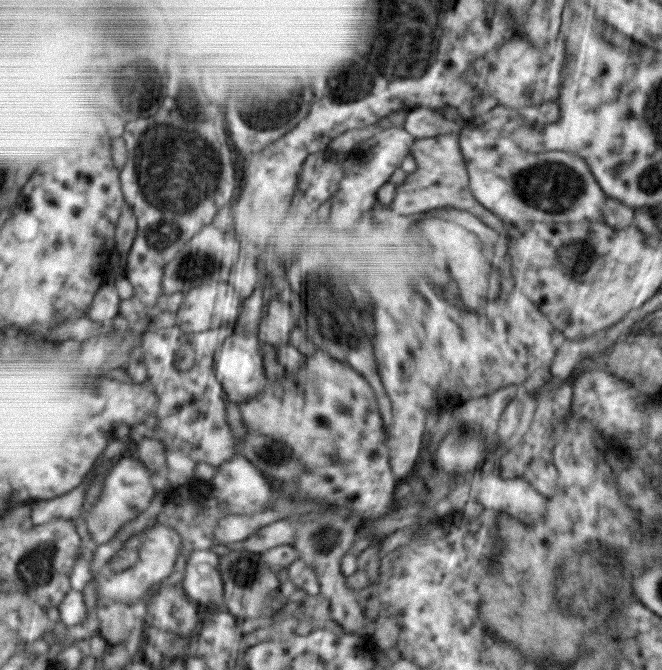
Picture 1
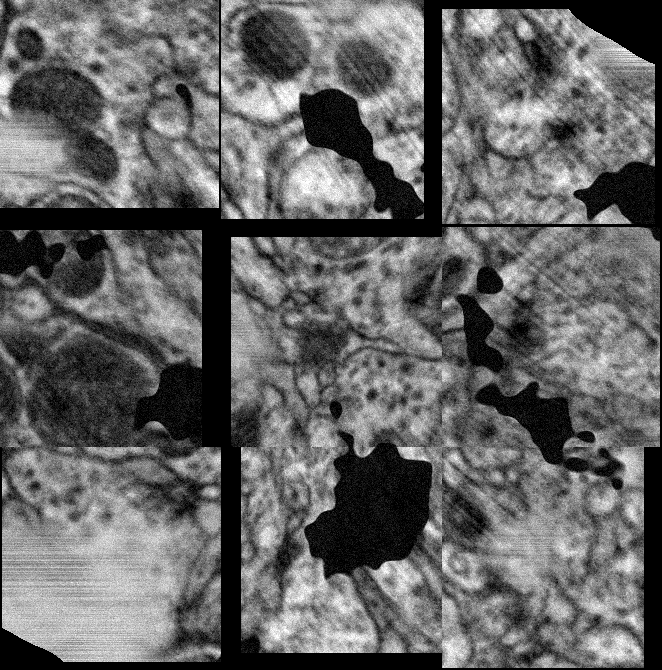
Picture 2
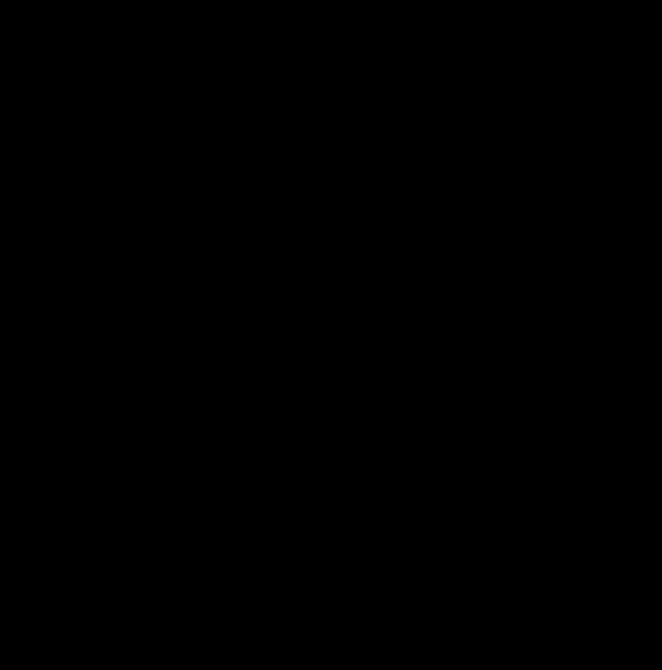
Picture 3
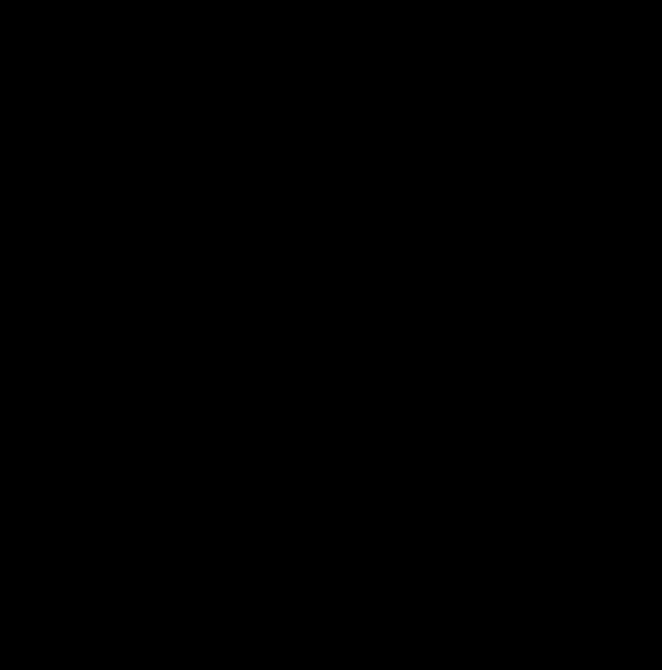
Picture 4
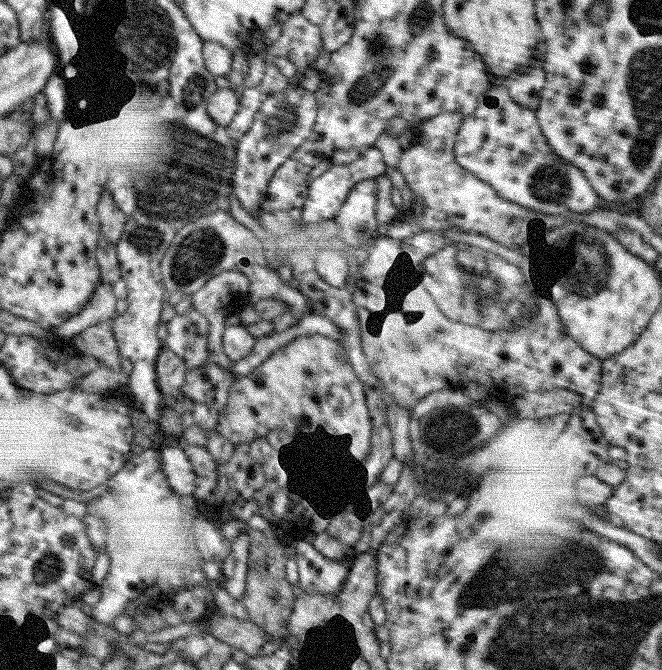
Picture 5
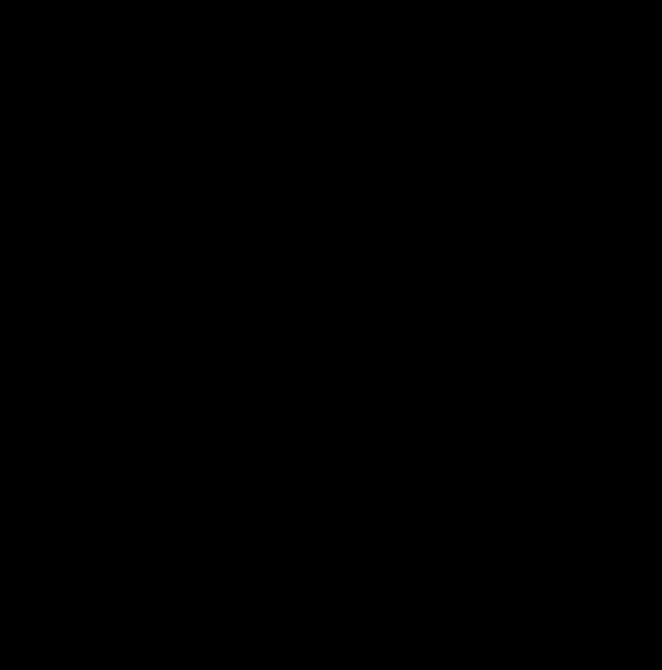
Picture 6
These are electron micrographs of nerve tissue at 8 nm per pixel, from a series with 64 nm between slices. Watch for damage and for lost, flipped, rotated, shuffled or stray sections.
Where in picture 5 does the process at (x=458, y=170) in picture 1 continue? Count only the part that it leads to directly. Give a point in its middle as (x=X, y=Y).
(x=447, y=198)

